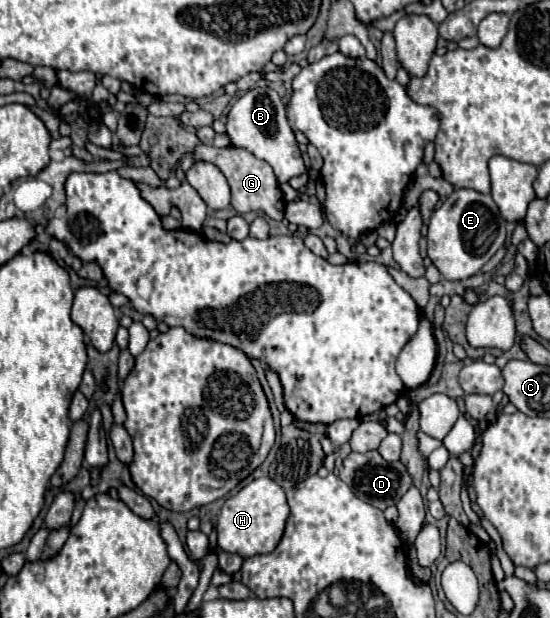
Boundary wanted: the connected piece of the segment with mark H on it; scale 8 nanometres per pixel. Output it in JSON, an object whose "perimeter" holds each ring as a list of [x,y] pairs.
{"perimeter":[[[269,477],[253,479],[237,495],[229,497],[223,503],[215,525],[217,543],[223,551],[241,555],[243,559],[261,553],[271,553],[283,537],[287,517],[289,517],[289,507],[285,501],[285,491]]]}

